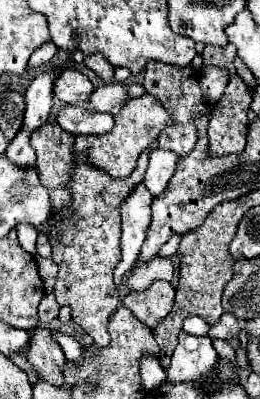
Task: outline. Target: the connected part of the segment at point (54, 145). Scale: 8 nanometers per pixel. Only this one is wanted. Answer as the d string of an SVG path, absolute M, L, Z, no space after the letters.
M42 125L40 129L32 131L30 135L30 145L36 149L38 161L38 175L40 175L40 183L48 189L66 189L70 191L70 203L64 207L62 211L62 219L58 225L50 227L50 245L52 245L52 261L58 265L58 277L54 283L54 297L58 301L58 305L68 305L72 309L72 321L82 327L92 339L94 345L98 347L106 347L106 343L110 343L110 335L108 335L108 319L110 315L118 309L118 289L112 281L112 269L118 263L120 255L114 255L114 241L120 241L120 207L122 203L130 197L130 193L134 191L134 187L138 187L144 179L144 171L148 167L148 155L150 151L142 151L140 159L138 159L138 167L136 171L126 177L126 179L114 179L110 177L106 171L90 165L88 161L82 161L76 153L74 153L74 135L66 133L64 129L60 129L58 125Z

